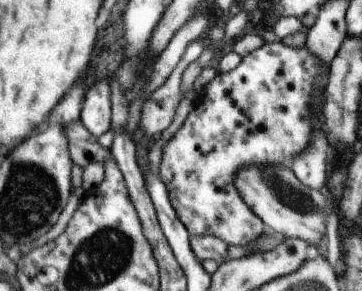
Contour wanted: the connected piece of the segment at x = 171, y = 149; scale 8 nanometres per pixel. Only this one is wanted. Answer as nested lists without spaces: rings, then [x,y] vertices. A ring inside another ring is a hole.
[[[282,41],[275,43],[265,43],[256,50],[252,50],[246,56],[241,58],[240,64],[234,70],[227,73],[216,73],[214,78],[207,84],[199,94],[197,94],[192,110],[190,110],[182,124],[182,127],[174,134],[174,137],[168,142],[163,149],[162,162],[160,163],[160,178],[169,188],[169,200],[176,216],[180,222],[187,228],[190,235],[210,235],[215,236],[225,242],[227,246],[244,246],[259,237],[259,234],[265,232],[266,225],[251,211],[251,207],[239,195],[235,187],[236,171],[246,164],[270,164],[282,163],[288,164],[294,155],[307,149],[307,144],[311,142],[311,128],[315,127],[313,122],[322,118],[321,104],[323,103],[323,88],[325,87],[327,76],[330,74],[329,65],[321,63],[316,56],[310,53],[306,48],[292,48],[289,45],[282,44]],[[312,107],[317,108],[317,114],[312,115]]]

